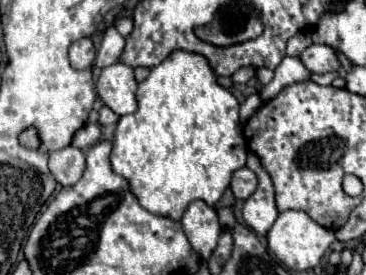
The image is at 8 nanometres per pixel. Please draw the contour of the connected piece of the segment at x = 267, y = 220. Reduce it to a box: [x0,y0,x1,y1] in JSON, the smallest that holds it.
[243,151,277,235]

